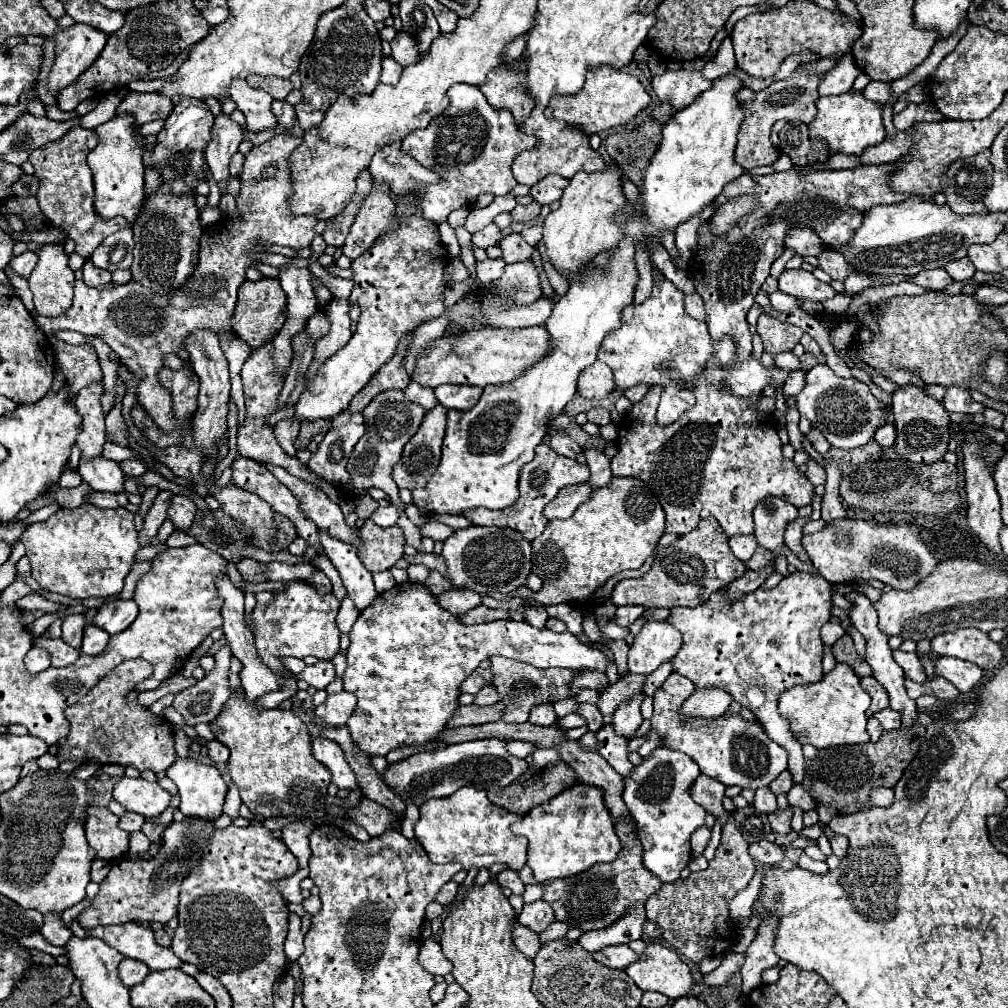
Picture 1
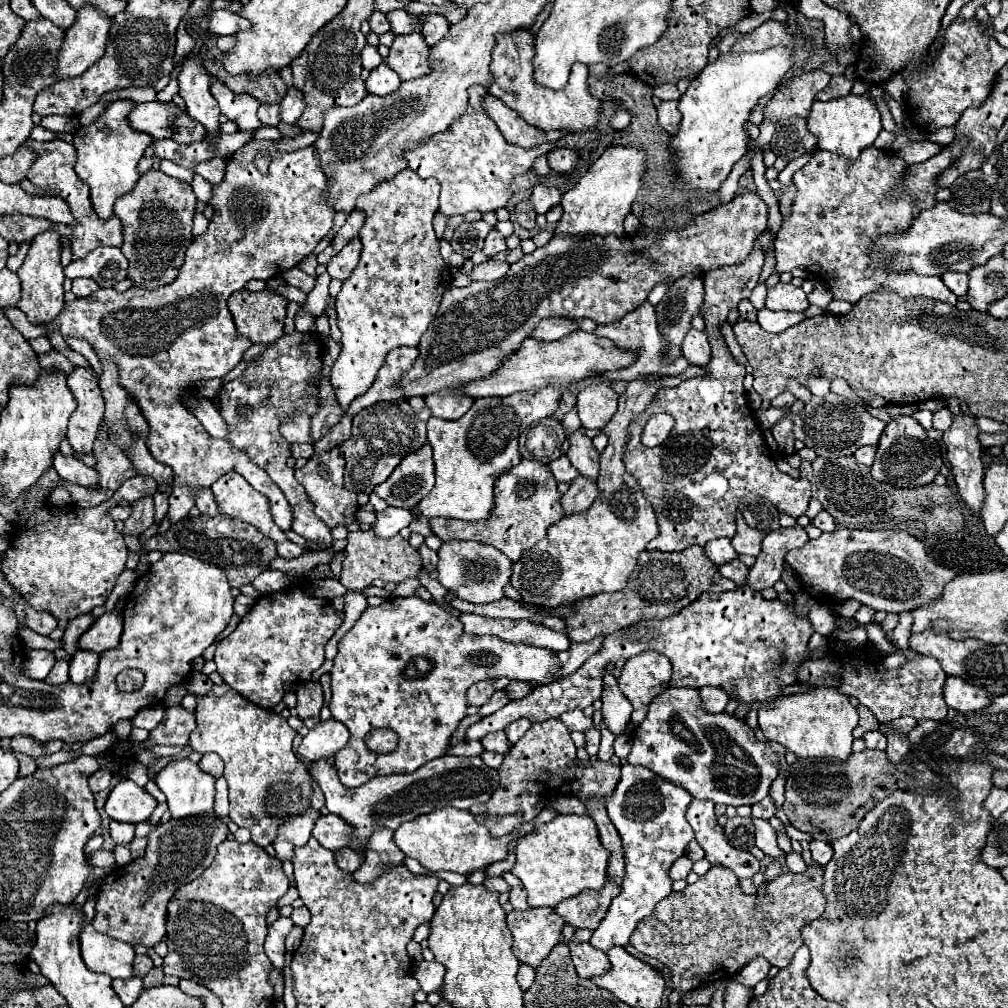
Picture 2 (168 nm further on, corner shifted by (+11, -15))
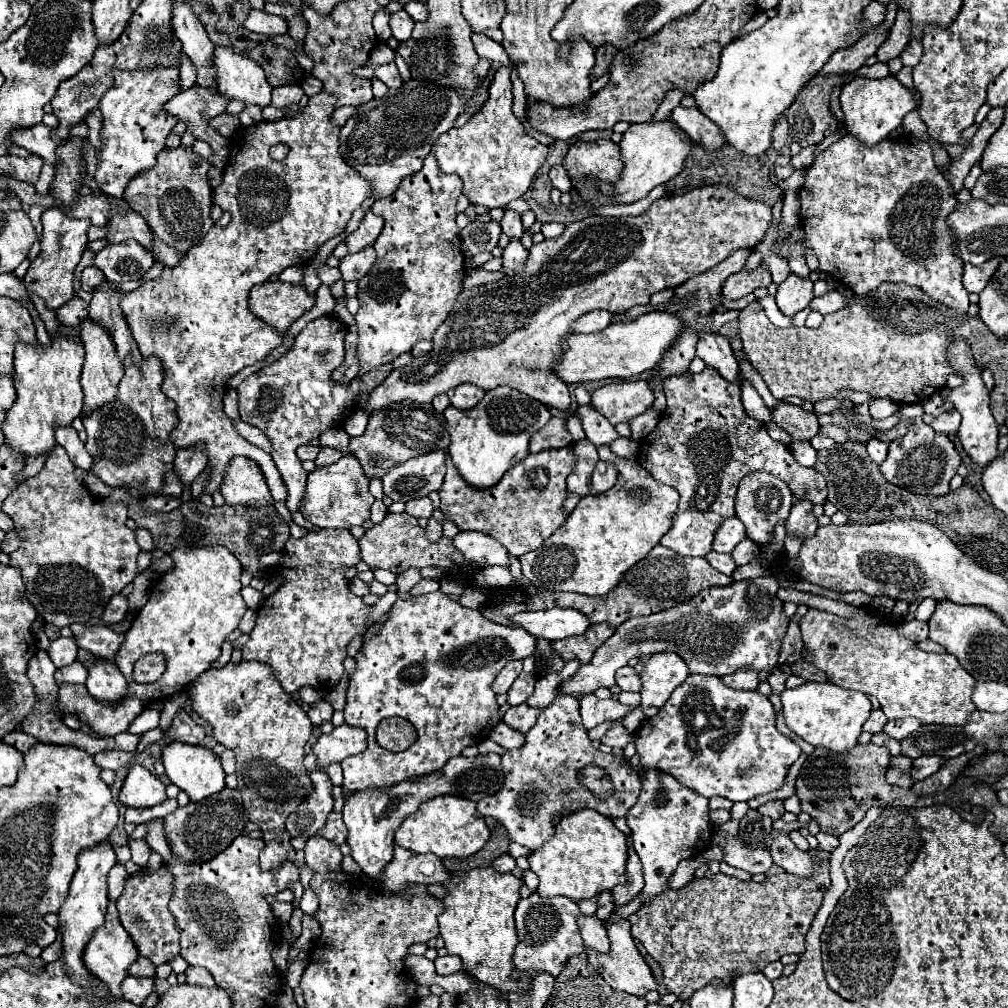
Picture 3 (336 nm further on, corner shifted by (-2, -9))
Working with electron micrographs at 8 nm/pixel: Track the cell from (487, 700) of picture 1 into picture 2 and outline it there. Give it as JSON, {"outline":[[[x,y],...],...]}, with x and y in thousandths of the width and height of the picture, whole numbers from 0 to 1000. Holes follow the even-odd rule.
{"outline":[[[492,686],[492,688],[486,691],[486,695],[476,701],[476,709],[478,709],[478,711],[488,709],[488,707],[492,707],[494,703],[498,703],[504,695],[506,695],[506,691],[504,691],[502,686]]]}

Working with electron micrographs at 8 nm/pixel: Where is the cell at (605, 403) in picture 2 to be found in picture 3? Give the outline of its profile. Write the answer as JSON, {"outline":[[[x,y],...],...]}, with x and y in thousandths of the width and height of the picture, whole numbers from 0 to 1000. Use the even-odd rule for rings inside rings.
{"outline":[[[618,378],[590,386],[586,402],[606,422],[612,422],[644,406],[648,396],[648,388],[640,378]]]}

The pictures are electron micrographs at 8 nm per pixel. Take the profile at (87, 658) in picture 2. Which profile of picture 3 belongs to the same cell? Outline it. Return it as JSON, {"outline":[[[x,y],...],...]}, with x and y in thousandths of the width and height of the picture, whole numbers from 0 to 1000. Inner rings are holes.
{"outline":[[[96,654],[88,662],[88,670],[84,676],[88,688],[104,697],[114,697],[124,689],[126,676],[120,670],[118,662],[108,654]]]}

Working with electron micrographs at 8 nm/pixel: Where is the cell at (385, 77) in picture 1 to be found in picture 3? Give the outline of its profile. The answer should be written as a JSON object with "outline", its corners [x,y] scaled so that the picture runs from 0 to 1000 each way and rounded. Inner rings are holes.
{"outline":[[[384,63],[384,64],[378,64],[372,68],[372,76],[378,78],[384,86],[398,86],[400,84],[400,78],[392,66],[392,63]]]}

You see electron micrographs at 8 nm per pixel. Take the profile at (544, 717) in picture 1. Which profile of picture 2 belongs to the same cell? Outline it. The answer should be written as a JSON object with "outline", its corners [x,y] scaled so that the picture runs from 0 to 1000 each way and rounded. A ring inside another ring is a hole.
{"outline":[[[512,713],[510,717],[506,717],[506,719],[500,723],[500,727],[502,727],[502,731],[506,733],[506,737],[510,739],[510,737],[526,723],[526,719],[528,719],[528,717],[526,717],[524,713]]]}

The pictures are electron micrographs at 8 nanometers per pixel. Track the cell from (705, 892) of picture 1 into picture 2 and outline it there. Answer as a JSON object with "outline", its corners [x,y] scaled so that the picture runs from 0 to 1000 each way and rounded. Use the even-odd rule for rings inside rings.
{"outline":[[[802,858],[802,862],[794,868],[778,866],[762,874],[758,890],[752,892],[752,886],[750,888],[736,886],[732,872],[726,868],[726,864],[718,860],[704,860],[704,864],[698,870],[694,870],[688,878],[683,878],[675,886],[667,884],[663,890],[659,890],[649,900],[647,908],[639,910],[631,918],[625,938],[639,947],[655,951],[667,967],[665,969],[667,981],[675,985],[687,983],[694,977],[702,977],[708,973],[726,971],[748,949],[758,949],[764,957],[776,961],[786,953],[790,941],[796,938],[794,922],[817,906],[819,892],[815,886],[815,878],[817,878],[817,862],[813,858]]]}

